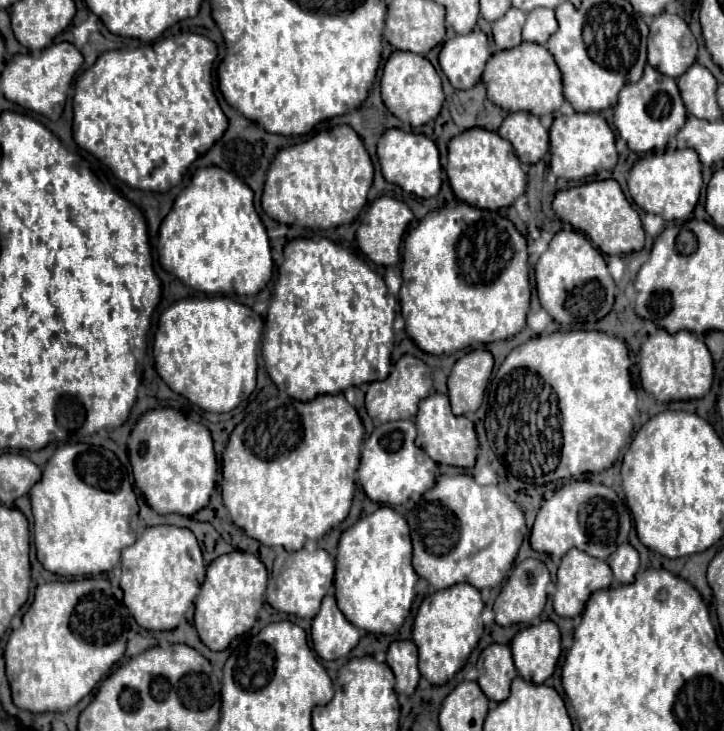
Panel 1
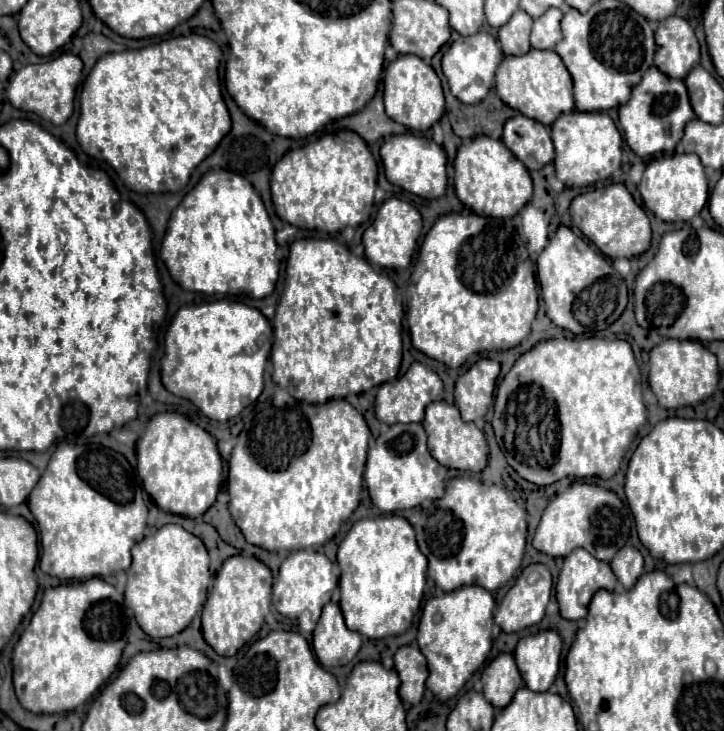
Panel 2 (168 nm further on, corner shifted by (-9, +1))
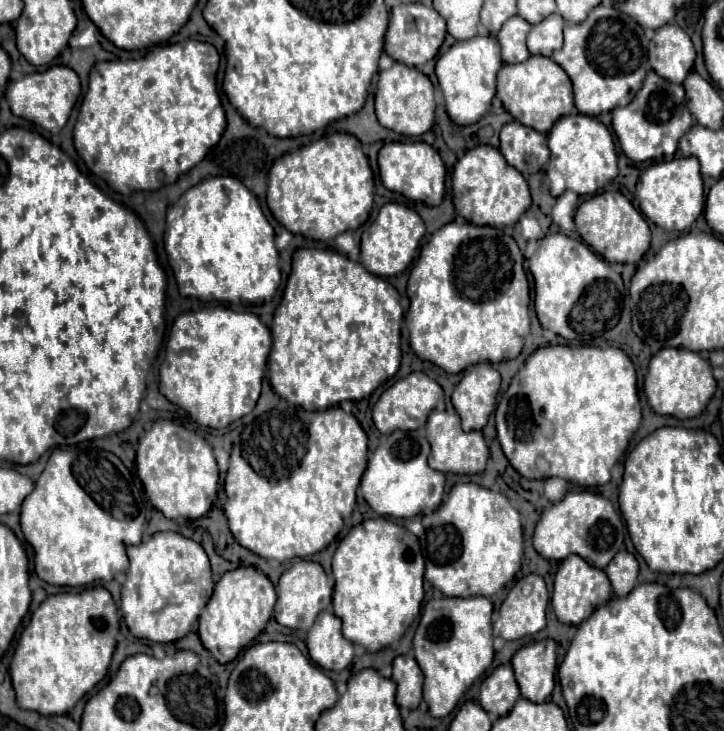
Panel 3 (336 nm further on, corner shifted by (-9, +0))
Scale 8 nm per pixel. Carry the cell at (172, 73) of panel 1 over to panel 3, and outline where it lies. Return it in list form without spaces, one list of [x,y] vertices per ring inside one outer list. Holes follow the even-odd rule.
[[[182,41],[176,45],[156,47],[140,59],[96,63],[90,71],[90,85],[80,105],[74,125],[74,147],[86,167],[104,179],[116,193],[150,191],[168,185],[168,171],[174,181],[198,165],[218,143],[226,127],[224,109],[216,91],[218,51],[200,41]]]

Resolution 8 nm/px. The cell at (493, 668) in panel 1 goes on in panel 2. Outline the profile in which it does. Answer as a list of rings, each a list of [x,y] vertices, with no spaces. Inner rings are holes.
[[[508,652],[498,654],[482,672],[482,684],[484,684],[484,696],[492,702],[496,708],[508,706],[512,702],[516,690],[522,686],[522,678],[518,672],[518,666],[514,662],[514,656]]]

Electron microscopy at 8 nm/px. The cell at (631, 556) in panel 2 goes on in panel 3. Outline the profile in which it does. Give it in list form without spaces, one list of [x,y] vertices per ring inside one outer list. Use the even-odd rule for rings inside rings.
[[[620,551],[612,559],[612,563],[608,563],[608,567],[604,569],[604,573],[608,575],[612,591],[618,597],[628,595],[638,585],[638,561],[628,551]]]

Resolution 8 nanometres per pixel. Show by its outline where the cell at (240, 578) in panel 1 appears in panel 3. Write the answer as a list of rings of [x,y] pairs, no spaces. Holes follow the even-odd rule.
[[[238,567],[224,573],[198,619],[198,635],[202,645],[218,663],[226,665],[234,661],[238,653],[248,647],[260,631],[264,631],[266,623],[272,617],[274,603],[276,591],[264,573],[256,571],[254,567]]]

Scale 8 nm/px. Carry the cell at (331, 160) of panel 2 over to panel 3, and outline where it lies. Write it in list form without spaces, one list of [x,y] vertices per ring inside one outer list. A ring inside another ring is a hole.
[[[336,132],[322,137],[291,153],[282,155],[272,165],[268,173],[268,207],[278,223],[282,223],[288,231],[300,233],[304,237],[316,241],[330,241],[344,231],[358,229],[370,215],[374,195],[372,171],[368,165],[368,157],[362,151],[360,141],[354,135]]]

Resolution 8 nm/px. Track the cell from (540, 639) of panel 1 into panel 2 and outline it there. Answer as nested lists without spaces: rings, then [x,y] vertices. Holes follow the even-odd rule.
[[[542,630],[518,640],[514,658],[526,686],[534,692],[546,692],[560,668],[562,638],[556,630]]]

